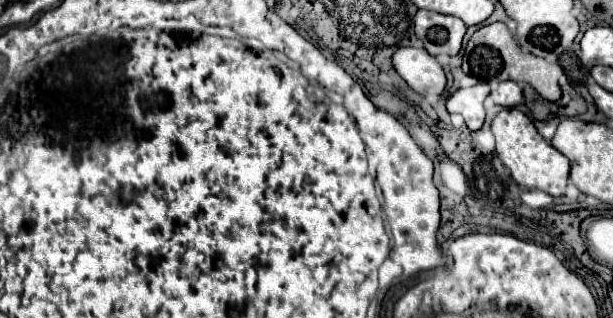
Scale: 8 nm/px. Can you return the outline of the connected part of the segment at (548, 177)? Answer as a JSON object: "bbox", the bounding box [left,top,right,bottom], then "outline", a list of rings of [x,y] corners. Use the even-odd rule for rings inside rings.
{"bbox":[492,109,570,197],"outline":[[[502,109],[496,119],[492,121],[492,133],[496,137],[496,155],[504,161],[504,165],[510,169],[512,179],[520,187],[546,191],[552,197],[562,197],[566,191],[568,175],[570,175],[570,163],[568,159],[554,149],[548,141],[540,137],[534,123],[518,109]]]}

